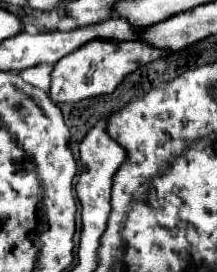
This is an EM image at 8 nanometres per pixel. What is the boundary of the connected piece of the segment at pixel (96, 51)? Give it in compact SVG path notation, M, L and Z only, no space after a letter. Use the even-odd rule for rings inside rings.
M89 41L87 45L79 47L71 55L65 55L59 59L59 63L53 69L53 81L51 81L51 99L55 103L75 103L87 97L97 97L103 93L111 93L125 75L135 71L137 67L165 57L167 51L153 51L153 47L145 47L137 41Z

